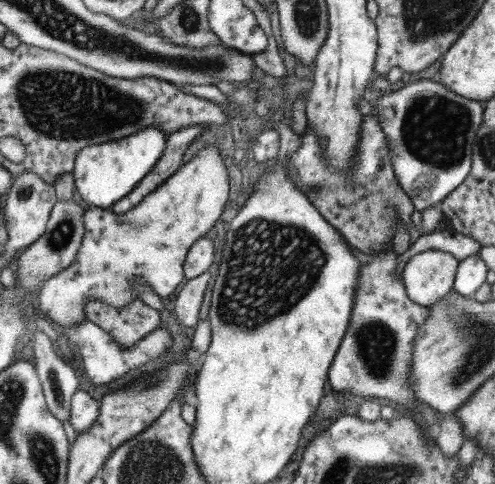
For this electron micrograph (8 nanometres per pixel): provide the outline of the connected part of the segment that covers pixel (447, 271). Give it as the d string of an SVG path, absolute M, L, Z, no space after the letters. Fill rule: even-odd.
M427 249L407 259L401 270L406 295L421 306L430 306L451 291L457 260L450 254Z

